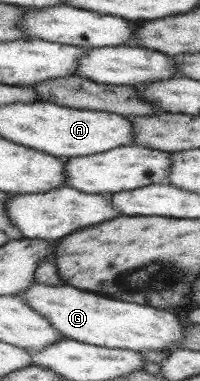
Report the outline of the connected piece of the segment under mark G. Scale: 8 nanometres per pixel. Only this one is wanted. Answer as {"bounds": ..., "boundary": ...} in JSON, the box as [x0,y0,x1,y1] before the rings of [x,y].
{"bounds":[18,281,184,352],"boundary":[[[34,281],[26,292],[18,295],[28,306],[63,334],[64,339],[84,342],[104,348],[172,352],[179,348],[180,339],[184,339],[180,320],[164,309],[150,308],[130,304],[131,301],[111,300],[98,294],[73,288],[71,285],[52,286]]]}

